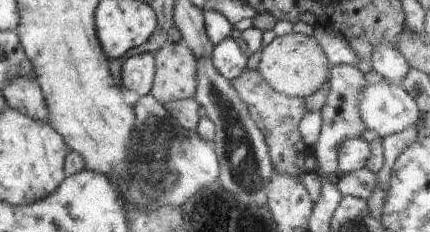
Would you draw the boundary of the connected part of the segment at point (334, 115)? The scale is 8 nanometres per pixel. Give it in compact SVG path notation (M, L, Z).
M338 63L333 65L330 70L330 91L327 95L324 106L320 112L321 128L318 136L318 142L315 147L315 158L318 161L318 167L315 172L322 178L335 179L339 172L338 168L338 149L343 142L351 138L359 137L364 130L366 124L360 118L360 108L358 108L358 100L360 100L360 92L364 90L364 86L368 86L363 73L358 67L348 64Z

